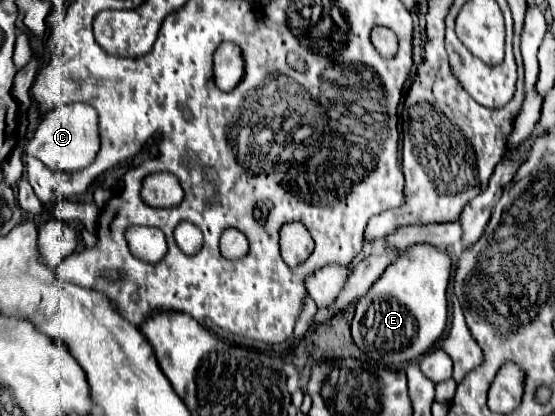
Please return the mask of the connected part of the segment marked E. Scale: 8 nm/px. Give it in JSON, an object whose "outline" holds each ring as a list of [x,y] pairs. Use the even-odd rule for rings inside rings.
{"outline":[[[419,244],[419,248],[407,250],[395,264],[389,264],[383,276],[369,288],[369,292],[357,300],[357,310],[351,322],[351,338],[355,346],[385,366],[399,366],[423,356],[443,334],[447,326],[447,284],[451,276],[451,258],[431,248],[429,244]]]}

